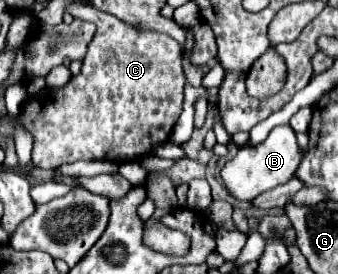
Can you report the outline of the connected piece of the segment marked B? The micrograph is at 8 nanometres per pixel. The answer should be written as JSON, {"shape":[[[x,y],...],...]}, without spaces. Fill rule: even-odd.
{"shape":[[[283,125],[283,127],[275,127],[263,143],[243,147],[243,151],[239,151],[223,167],[221,177],[235,199],[253,201],[257,195],[269,191],[271,187],[277,187],[279,183],[287,183],[287,179],[295,175],[303,157],[305,157],[305,151],[299,147],[293,129],[289,125]]]}

